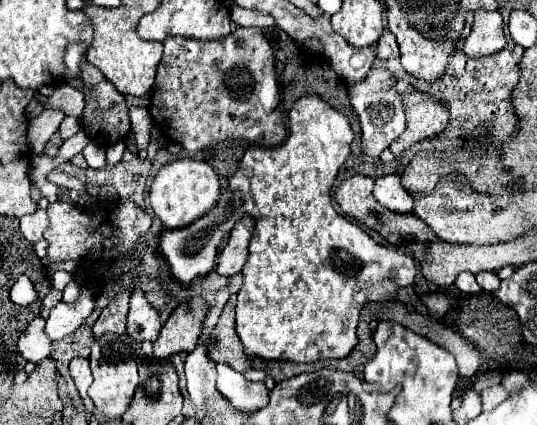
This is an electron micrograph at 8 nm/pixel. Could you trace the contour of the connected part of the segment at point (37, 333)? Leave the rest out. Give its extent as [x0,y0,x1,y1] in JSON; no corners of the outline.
[17,316,53,364]

